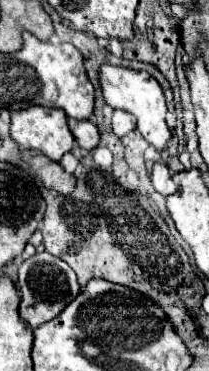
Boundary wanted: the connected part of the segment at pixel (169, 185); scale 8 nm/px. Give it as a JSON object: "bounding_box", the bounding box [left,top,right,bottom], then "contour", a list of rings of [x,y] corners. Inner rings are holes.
{"bounding_box":[151,163,177,195],"contour":[[[155,163],[153,167],[153,173],[151,173],[151,181],[153,181],[153,187],[161,193],[161,195],[171,195],[177,191],[177,185],[173,183],[171,175],[169,175],[169,169],[165,163]]]}

